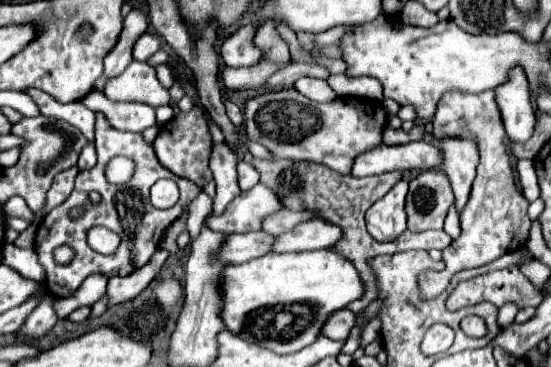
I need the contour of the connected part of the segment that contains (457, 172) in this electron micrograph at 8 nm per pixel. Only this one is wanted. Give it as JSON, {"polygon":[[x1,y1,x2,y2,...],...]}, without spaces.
{"polygon":[[443,138,441,154,443,154,443,172,447,174,453,186,455,204,457,210,461,212,469,198,469,190,475,180,475,168,479,164,477,144,469,138]]}

